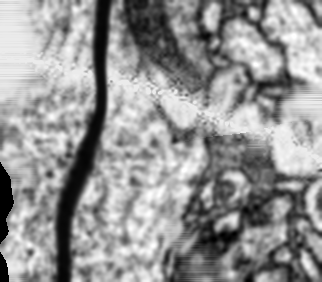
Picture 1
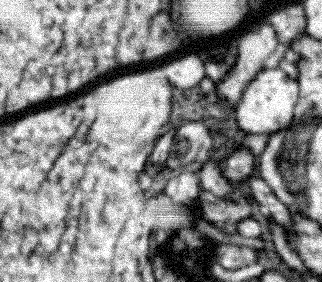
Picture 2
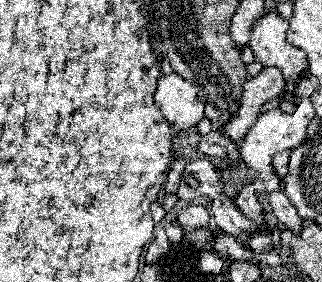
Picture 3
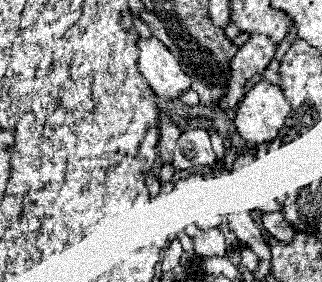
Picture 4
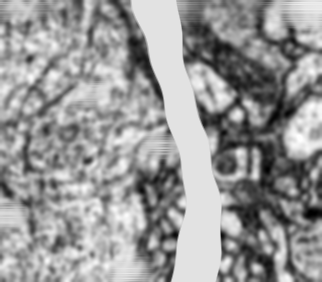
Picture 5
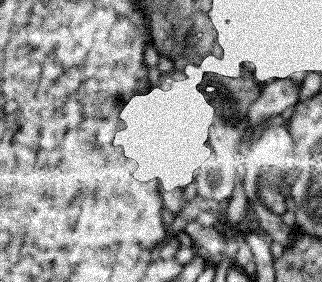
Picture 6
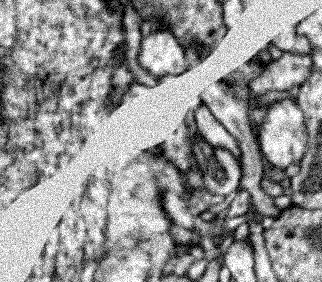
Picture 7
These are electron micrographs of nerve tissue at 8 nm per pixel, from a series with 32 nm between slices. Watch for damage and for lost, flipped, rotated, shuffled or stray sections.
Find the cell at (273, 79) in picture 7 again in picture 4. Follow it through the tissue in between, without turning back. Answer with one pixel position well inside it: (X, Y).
(254, 57)

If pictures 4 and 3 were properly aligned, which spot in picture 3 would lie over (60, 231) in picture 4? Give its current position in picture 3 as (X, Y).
(58, 247)

